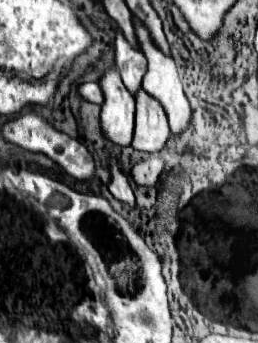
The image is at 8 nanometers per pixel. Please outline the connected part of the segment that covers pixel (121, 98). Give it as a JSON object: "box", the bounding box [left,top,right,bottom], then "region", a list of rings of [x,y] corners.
{"box":[100,67,134,147],"region":[[[116,67],[106,71],[100,79],[100,87],[104,91],[104,105],[100,113],[102,135],[114,145],[128,147],[134,133],[134,97],[124,87]]]}

